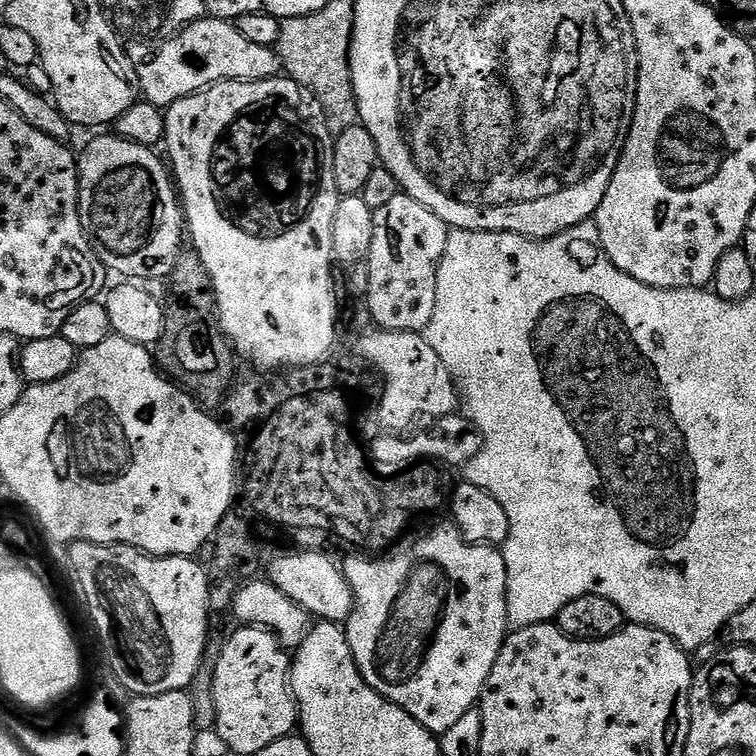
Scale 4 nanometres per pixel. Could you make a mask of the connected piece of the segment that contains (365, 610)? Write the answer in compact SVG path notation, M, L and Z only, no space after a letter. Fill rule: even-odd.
M452 522L440 524L437 528L430 529L425 536L418 537L413 544L406 544L393 547L391 551L379 558L369 558L364 554L352 554L349 555L352 557L348 561L343 561L344 576L352 591L352 612L346 621L346 631L350 650L354 654L358 670L366 683L375 692L382 694L402 710L406 710L406 714L413 716L428 732L442 734L446 730L450 730L450 726L459 722L462 719L462 714L473 711L479 705L480 695L486 686L486 678L490 678L490 670L494 670L494 662L498 662L498 654L509 635L506 562L503 551L499 547L487 544L468 544Z

